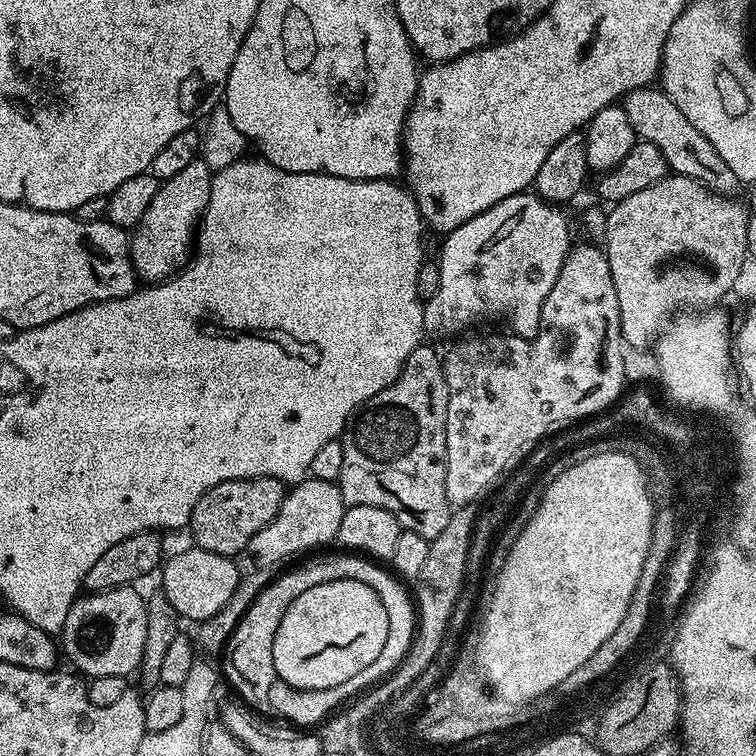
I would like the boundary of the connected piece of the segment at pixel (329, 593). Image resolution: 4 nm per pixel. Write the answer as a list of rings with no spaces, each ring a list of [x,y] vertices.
[[[331,580],[322,582],[322,586],[310,586],[302,594],[298,594],[298,598],[294,598],[290,602],[290,610],[286,610],[286,614],[282,614],[282,622],[278,626],[278,634],[274,638],[274,670],[277,681],[298,690],[330,690],[330,686],[342,686],[342,682],[354,678],[354,674],[358,674],[358,670],[366,670],[366,666],[370,666],[370,662],[374,662],[374,658],[378,657],[382,646],[386,643],[386,637],[382,631],[382,612],[376,604],[376,599],[370,598],[371,593],[370,586],[357,580]]]

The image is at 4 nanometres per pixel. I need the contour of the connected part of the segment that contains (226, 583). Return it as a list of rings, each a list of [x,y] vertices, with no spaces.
[[[189,546],[185,552],[163,561],[162,571],[159,573],[160,584],[164,587],[161,588],[162,594],[168,599],[170,606],[174,606],[177,616],[185,621],[199,622],[210,618],[210,614],[218,614],[218,610],[226,606],[230,594],[234,594],[238,586],[242,568],[236,563],[231,556],[210,554],[210,550]]]

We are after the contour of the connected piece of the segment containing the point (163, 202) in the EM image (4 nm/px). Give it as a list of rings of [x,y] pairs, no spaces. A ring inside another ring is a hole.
[[[197,158],[181,173],[161,183],[158,193],[154,194],[153,201],[147,206],[146,213],[132,230],[129,239],[132,268],[141,281],[159,283],[185,267],[209,204],[213,175],[206,163]]]

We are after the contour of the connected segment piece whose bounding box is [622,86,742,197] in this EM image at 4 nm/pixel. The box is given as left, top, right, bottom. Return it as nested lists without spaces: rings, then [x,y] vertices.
[[[649,86],[629,92],[623,97],[622,107],[637,137],[658,146],[658,150],[662,150],[662,158],[666,158],[669,169],[675,175],[697,180],[712,192],[726,197],[731,197],[742,188],[742,181],[734,174],[734,170],[722,162],[714,146],[710,146],[710,142],[706,142],[706,138],[694,130],[690,118],[686,118],[686,114],[682,114],[682,110],[678,110],[678,106],[674,106],[674,102],[670,102],[668,95],[659,87]]]

